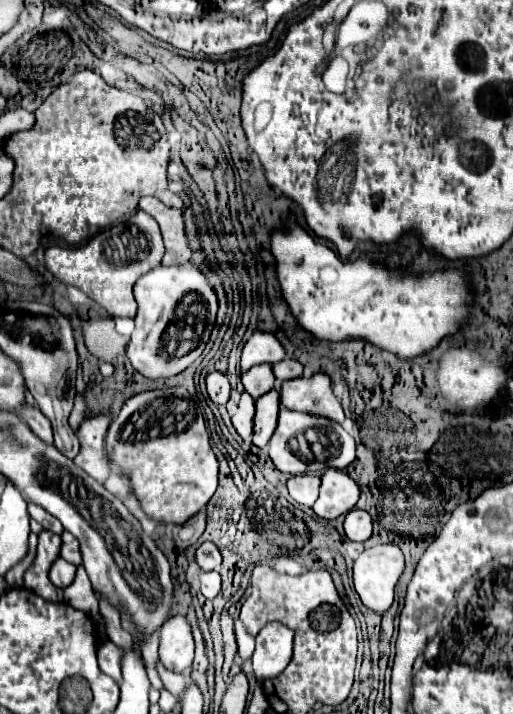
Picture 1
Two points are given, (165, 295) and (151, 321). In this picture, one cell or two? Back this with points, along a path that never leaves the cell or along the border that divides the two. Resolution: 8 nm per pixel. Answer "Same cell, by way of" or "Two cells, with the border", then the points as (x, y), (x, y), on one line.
Same cell, by way of (158, 308)

